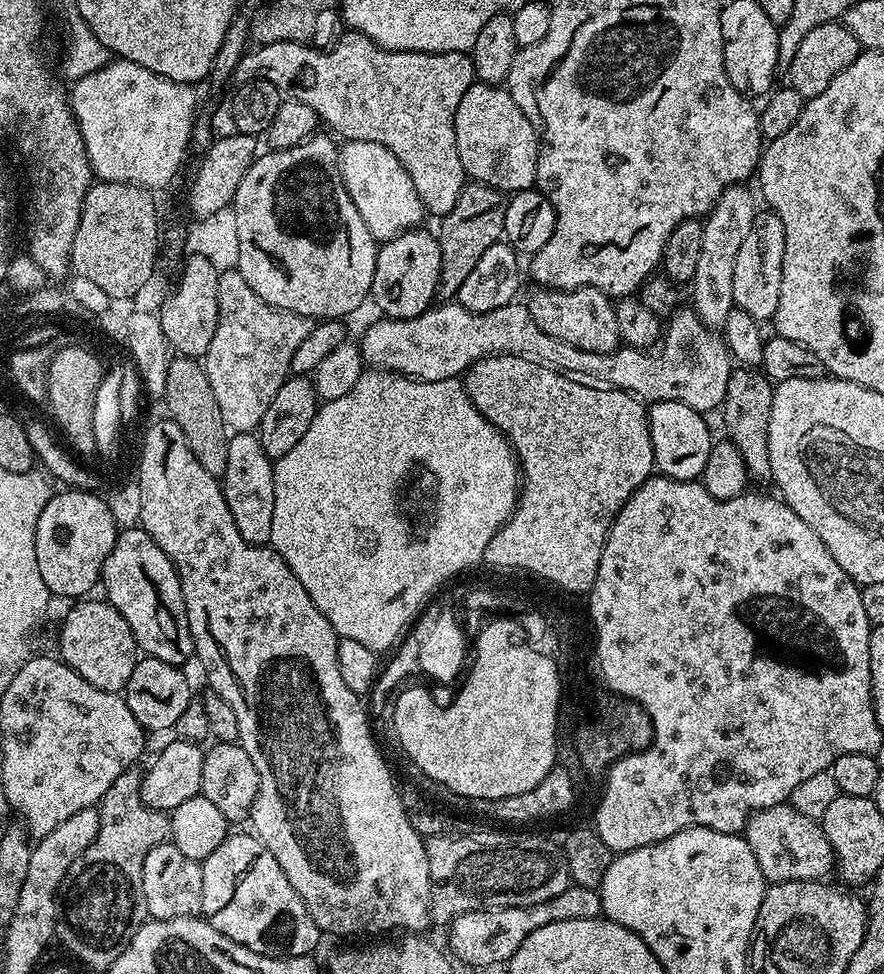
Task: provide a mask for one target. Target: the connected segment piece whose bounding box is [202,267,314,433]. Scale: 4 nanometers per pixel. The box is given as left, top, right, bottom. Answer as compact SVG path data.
M239 268L221 271L218 278L218 330L214 330L214 339L210 341L210 350L202 358L206 378L210 378L210 390L214 390L214 399L218 401L218 410L222 410L224 427L233 433L255 433L262 422L262 414L274 402L278 386L287 380L291 373L291 358L298 350L298 345L310 334L313 326L311 316L294 314L266 303L242 278Z

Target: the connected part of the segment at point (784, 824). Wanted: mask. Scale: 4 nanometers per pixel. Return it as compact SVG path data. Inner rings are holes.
M791 803L775 804L754 812L748 817L742 833L747 840L765 881L781 880L819 880L834 868L834 853L826 838L823 827L817 821L798 814Z

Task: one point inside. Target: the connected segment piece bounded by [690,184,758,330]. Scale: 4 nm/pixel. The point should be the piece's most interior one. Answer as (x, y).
(712, 287)

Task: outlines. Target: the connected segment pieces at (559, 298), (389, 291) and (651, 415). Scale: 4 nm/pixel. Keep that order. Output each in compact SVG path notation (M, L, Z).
M540 288L532 297L527 297L526 303L541 330L546 330L546 334L551 334L554 338L562 338L562 342L570 342L570 346L578 346L578 350L606 354L621 347L616 310L605 292L599 292L596 288Z
M417 226L403 234L385 240L376 249L374 282L370 293L371 303L381 308L390 320L409 320L422 315L433 307L437 299L436 287L440 284L442 254L440 242L435 235L423 232Z
M686 402L649 403L646 411L652 453L656 459L655 471L675 480L699 481L703 477L706 458L710 458L714 443L714 435L704 421L707 420L705 413L686 406Z

